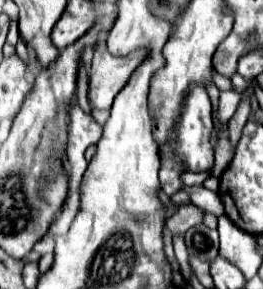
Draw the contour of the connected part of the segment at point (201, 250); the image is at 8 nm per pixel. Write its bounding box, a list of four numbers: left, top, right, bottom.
[185,225,219,261]

